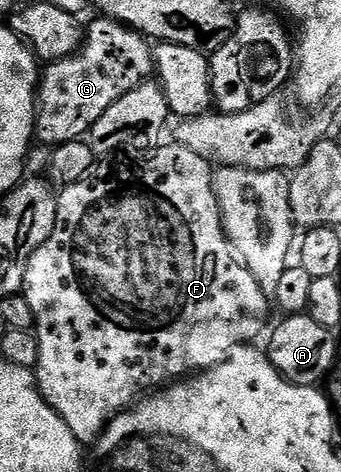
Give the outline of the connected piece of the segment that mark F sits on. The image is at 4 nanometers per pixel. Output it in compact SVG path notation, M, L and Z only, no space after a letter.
M161 145L151 157L144 160L149 162L142 163L137 170L131 170L128 166L100 164L78 184L63 187L56 199L54 232L48 237L46 244L42 244L42 248L38 248L34 256L30 256L30 264L26 268L22 293L26 304L30 304L30 309L34 312L34 333L36 343L40 346L38 364L34 371L36 385L40 388L41 396L50 404L50 408L54 408L54 412L58 412L58 416L66 420L70 432L74 432L81 444L95 443L108 427L108 423L117 414L129 409L145 392L175 383L185 376L195 375L226 361L228 355L239 346L255 343L255 338L260 333L263 335L269 325L269 295L264 294L262 288L258 288L258 280L250 276L243 262L234 260L228 237L224 234L224 222L220 219L220 205L212 183L213 167L199 154L184 146L169 145Z

